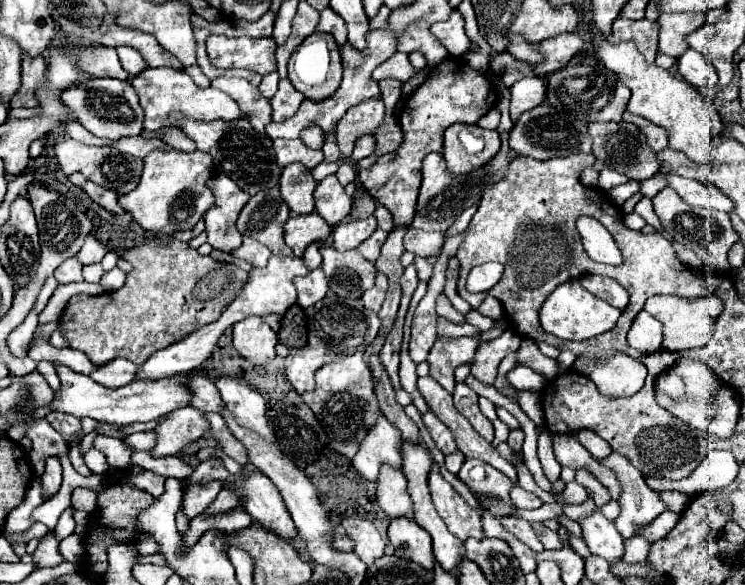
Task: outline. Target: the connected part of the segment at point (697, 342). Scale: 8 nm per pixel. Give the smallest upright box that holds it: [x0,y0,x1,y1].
[644,295,722,351]

